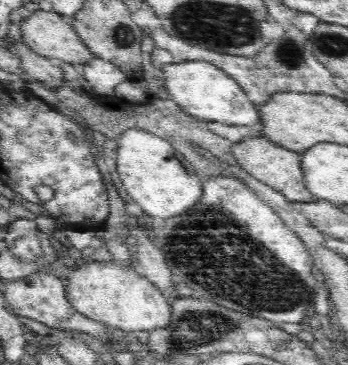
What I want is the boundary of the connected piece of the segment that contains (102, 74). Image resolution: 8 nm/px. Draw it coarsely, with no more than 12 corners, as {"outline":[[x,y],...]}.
{"outline":[[98,57],[76,65],[95,93],[115,96],[130,79]]}

